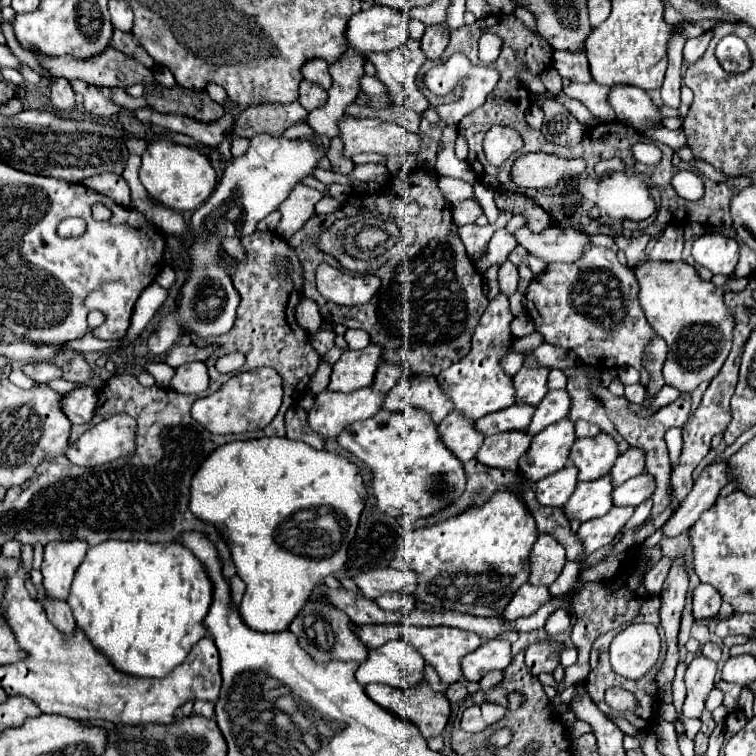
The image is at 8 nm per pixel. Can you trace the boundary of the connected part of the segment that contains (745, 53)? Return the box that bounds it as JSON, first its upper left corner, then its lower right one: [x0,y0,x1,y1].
[717,36,751,72]

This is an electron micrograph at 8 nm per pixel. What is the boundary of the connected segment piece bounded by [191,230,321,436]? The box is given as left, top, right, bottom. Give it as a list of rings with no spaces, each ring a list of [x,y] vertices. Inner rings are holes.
[[[255,230],[253,234],[243,236],[241,244],[247,254],[245,260],[235,260],[229,256],[229,264],[227,264],[233,286],[241,296],[241,302],[237,308],[237,318],[235,318],[237,322],[235,322],[233,330],[215,340],[191,334],[191,340],[195,342],[195,345],[201,347],[212,344],[220,345],[220,349],[205,361],[210,376],[206,396],[217,391],[231,378],[231,374],[219,375],[217,368],[215,368],[217,358],[230,352],[239,351],[247,356],[247,370],[259,368],[259,366],[269,366],[279,372],[279,376],[283,378],[283,390],[285,390],[283,406],[281,406],[281,412],[275,416],[275,420],[263,430],[263,436],[285,436],[283,416],[285,416],[287,408],[293,404],[297,386],[303,384],[303,390],[305,390],[311,376],[317,372],[319,362],[321,362],[321,356],[313,350],[313,346],[309,342],[309,334],[305,330],[301,330],[295,322],[295,306],[303,298],[303,266],[301,266],[297,252],[277,232]],[[279,254],[289,256],[291,264],[293,264],[293,274],[287,280],[277,280],[273,276],[275,256],[279,256]]]

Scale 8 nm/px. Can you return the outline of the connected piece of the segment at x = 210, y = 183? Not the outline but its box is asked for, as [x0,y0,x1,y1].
[139,140,217,212]

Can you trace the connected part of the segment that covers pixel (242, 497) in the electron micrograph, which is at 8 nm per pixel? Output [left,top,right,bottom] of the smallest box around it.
[191,438,367,632]

